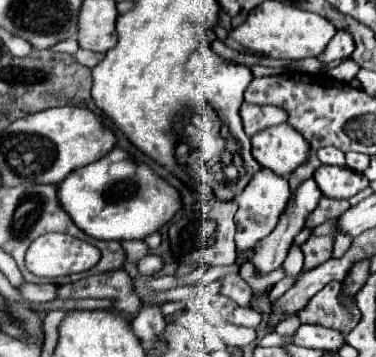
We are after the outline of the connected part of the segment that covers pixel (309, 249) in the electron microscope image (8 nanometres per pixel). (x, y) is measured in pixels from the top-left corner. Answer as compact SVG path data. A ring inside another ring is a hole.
M325 235L325 237L309 237L303 243L303 253L305 253L305 267L303 271L309 271L321 263L325 263L327 259L331 259L331 249L333 249L333 237Z

